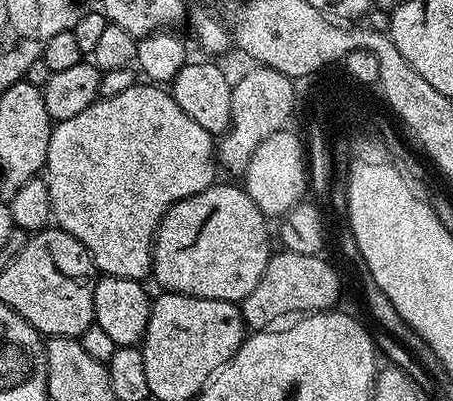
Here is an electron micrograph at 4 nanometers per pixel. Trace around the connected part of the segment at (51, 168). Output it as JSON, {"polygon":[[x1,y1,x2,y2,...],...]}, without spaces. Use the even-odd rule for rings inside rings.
{"polygon":[[138,81,135,82,134,86,124,89,124,93,119,93,117,97,108,97,107,99,100,97,95,103,88,105,88,109,84,109,84,113,76,113,76,117,68,117,68,121,57,124,51,130,44,178,50,194,53,222,63,231,72,233,72,237,76,237,76,241,80,241,84,245,84,249,88,249,95,268,102,275,115,275,116,277,128,277,142,281,145,280,145,275,147,278,152,271,154,234,158,231,164,213,168,213,168,209,176,201,187,199,214,186,216,182,214,167,216,171,215,136,210,135,204,129,200,129,200,125,196,125,196,121,192,121,192,117,188,117,188,113,184,113,184,109,180,109,180,105,176,105,174,96,169,90,158,85,151,85,146,81]]}

